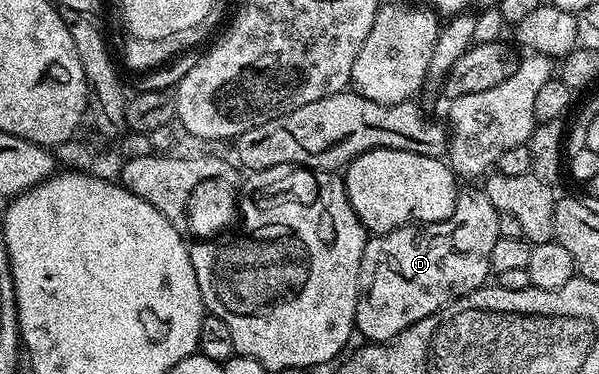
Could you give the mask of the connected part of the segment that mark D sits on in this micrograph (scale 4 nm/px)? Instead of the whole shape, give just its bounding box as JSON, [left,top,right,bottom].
[355,187,501,343]

